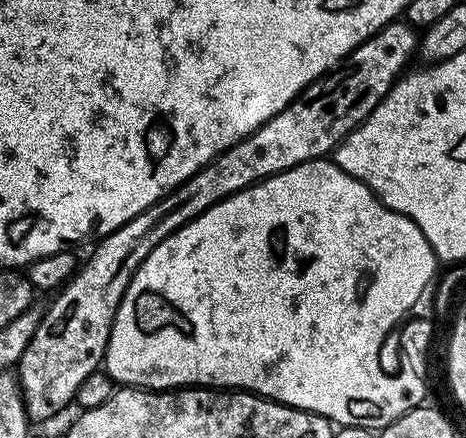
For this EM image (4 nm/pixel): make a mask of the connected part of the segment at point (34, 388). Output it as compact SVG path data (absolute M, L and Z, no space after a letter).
M403 19L390 22L374 35L370 35L370 39L366 39L353 53L349 53L335 69L325 73L312 85L306 86L285 109L274 115L274 119L262 123L262 127L255 129L250 136L242 138L238 143L234 143L234 147L217 155L209 165L190 175L186 183L182 183L177 189L171 189L162 200L146 207L146 211L139 213L133 221L128 221L108 236L99 238L97 245L100 246L97 247L96 254L85 265L83 262L68 284L51 298L52 306L44 309L44 318L38 323L38 331L34 331L34 339L30 339L26 351L22 351L18 380L29 422L48 421L51 417L58 416L68 404L71 406L75 402L78 387L82 387L82 379L86 379L86 375L97 372L103 366L114 315L122 303L126 287L130 287L132 276L138 271L146 255L150 255L150 251L154 251L154 247L162 243L162 239L166 239L222 199L246 187L257 185L258 182L265 181L275 173L281 173L290 167L327 158L349 133L354 132L376 110L380 100L409 68L408 60L411 59L412 53L414 57L417 49L417 30Z

